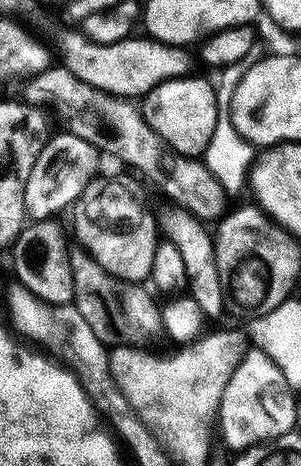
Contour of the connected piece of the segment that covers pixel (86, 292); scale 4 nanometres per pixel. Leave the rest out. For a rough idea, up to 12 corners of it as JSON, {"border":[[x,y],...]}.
{"border":[[70,249],[73,306],[110,345],[163,332],[156,297]]}

